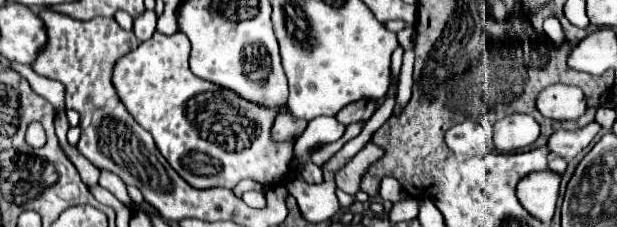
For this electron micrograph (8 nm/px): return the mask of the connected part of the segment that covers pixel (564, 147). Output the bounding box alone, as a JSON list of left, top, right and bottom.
[549,122,601,160]

